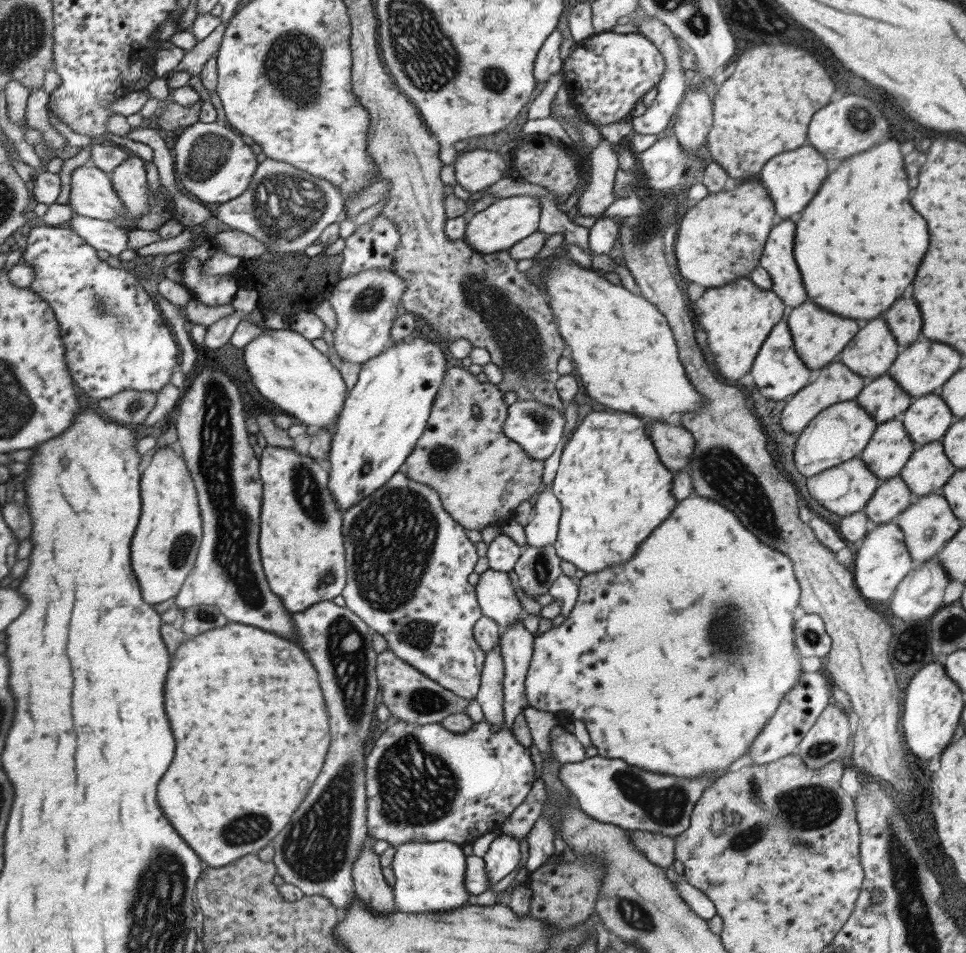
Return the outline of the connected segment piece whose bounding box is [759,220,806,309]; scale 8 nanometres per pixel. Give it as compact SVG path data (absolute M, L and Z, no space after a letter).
M791 220L775 224L767 236L763 254L759 258L761 268L771 276L771 290L787 306L795 308L806 302L803 284L799 282L799 272L793 262L793 230Z

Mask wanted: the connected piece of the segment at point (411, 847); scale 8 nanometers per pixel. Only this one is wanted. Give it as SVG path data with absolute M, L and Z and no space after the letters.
M446 841L407 842L395 846L390 869L394 876L392 890L397 911L405 914L439 914L465 906L469 895L463 886L465 857L461 846Z

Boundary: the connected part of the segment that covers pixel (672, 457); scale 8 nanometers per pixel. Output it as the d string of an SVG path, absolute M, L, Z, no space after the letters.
M651 421L648 425L649 441L665 468L675 473L682 468L688 470L695 441L681 426L670 426L663 421Z

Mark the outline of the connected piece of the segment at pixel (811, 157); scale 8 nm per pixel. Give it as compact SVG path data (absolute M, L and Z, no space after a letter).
M809 144L795 148L791 152L783 152L779 156L773 156L759 170L759 180L775 206L775 214L779 218L789 218L791 214L801 212L807 206L807 202L813 198L817 188L821 186L823 178L827 176L827 170L831 170L831 166L832 164Z

